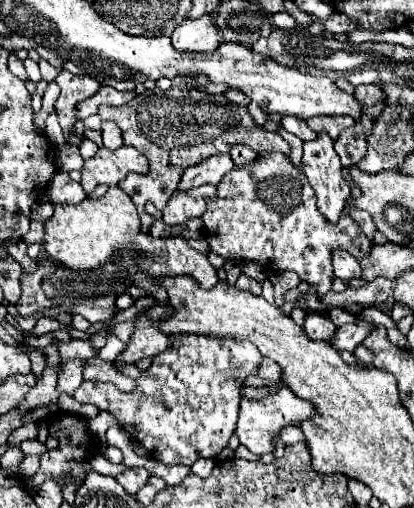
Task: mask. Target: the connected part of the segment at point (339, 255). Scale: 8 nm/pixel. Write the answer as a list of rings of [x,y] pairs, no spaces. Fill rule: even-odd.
[[[335,250],[333,252],[333,268],[335,268],[335,276],[341,278],[341,280],[349,282],[353,278],[361,278],[359,260],[345,250]]]

